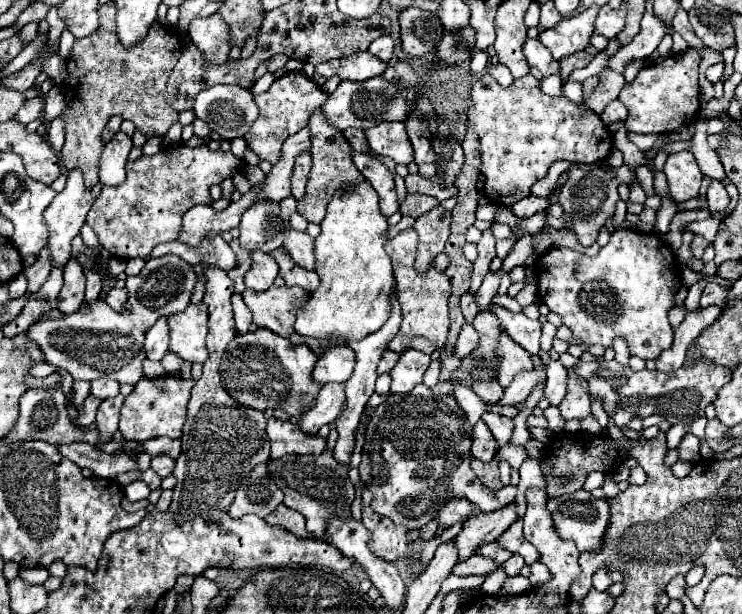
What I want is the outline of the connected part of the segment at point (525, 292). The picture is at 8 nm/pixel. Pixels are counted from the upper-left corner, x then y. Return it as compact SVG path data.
M528 284L516 295L515 299L522 307L525 307L535 303L538 297L538 287L533 284Z

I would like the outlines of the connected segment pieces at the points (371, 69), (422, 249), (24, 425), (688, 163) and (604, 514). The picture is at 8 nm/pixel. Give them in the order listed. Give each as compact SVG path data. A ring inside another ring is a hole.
M365 51L365 53L353 53L341 59L331 59L327 63L321 63L315 67L315 73L325 75L325 77L339 75L341 79L365 81L365 79L381 75L385 69L387 69L387 63L379 61L369 51Z
M443 207L431 209L425 215L417 217L413 227L419 235L419 245L415 255L415 271L419 275L425 275L433 259L443 251L445 241L449 237L449 223L451 223L451 211Z
M29 389L21 397L21 413L15 423L15 427L3 437L3 443L15 443L15 441L47 441L47 443L73 443L73 441L87 441L91 445L97 443L97 431L79 433L79 427L73 425L67 417L67 399L61 389L55 391L41 391L41 389Z
M691 151L673 153L665 163L665 175L667 175L667 187L671 197L681 203L687 199L693 199L699 195L703 173L699 171L697 159Z
M581 489L581 491L569 493L569 495L561 495L557 499L549 499L547 509L553 515L553 523L555 523L555 529L557 529L559 537L575 541L577 549L581 553L585 553L585 551L591 553L591 551L601 549L603 539L605 539L605 529L607 529L609 517L611 517L607 499L595 499L589 491Z

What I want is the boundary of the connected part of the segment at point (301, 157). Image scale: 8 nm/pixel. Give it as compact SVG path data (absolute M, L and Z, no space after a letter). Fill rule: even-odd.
M303 151L295 157L295 167L293 167L293 173L291 173L291 191L293 191L295 199L303 197L309 171L311 171L311 153Z

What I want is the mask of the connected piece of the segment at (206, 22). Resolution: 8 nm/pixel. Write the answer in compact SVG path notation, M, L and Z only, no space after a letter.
M217 13L205 19L193 19L187 33L193 45L203 53L205 65L221 65L227 61L227 23L223 23Z

